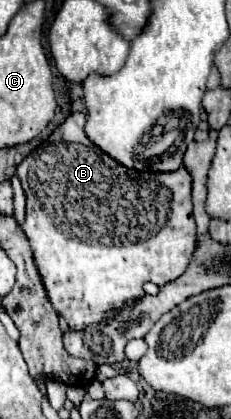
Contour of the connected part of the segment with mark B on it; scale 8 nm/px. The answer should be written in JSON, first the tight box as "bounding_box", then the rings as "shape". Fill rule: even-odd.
{"bounding_box":[17,112,195,330],"shape":[[[81,112],[67,116],[41,146],[17,166],[17,176],[27,198],[23,232],[31,240],[47,296],[71,330],[99,324],[111,308],[121,308],[127,300],[143,296],[143,282],[147,280],[163,286],[181,276],[195,246],[191,174],[185,166],[167,174],[129,170],[103,154],[85,136],[85,122],[87,116]]]}

